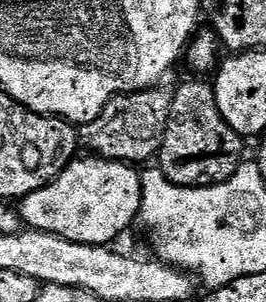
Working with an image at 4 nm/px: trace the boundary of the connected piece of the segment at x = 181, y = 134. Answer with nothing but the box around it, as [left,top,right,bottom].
[160,80,246,186]

